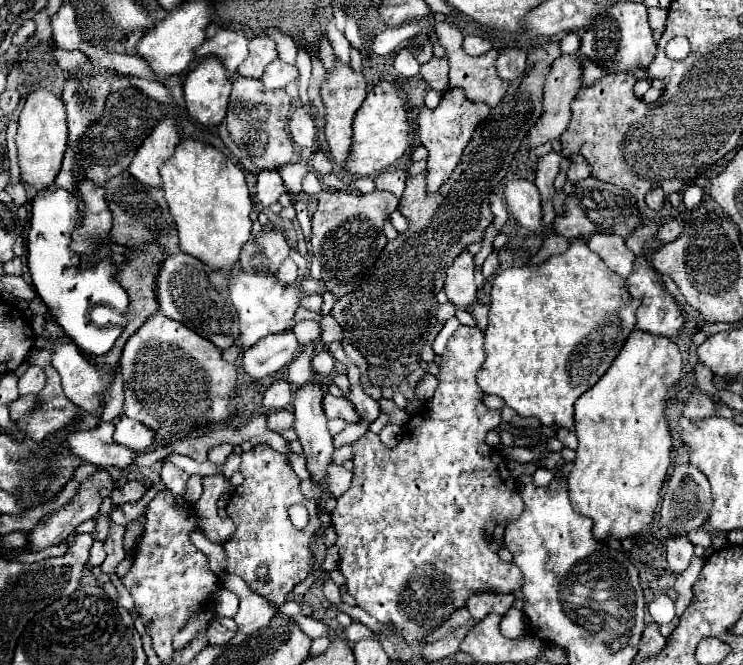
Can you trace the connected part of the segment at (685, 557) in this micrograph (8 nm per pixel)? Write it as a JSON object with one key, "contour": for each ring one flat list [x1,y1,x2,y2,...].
{"contour":[[674,536,668,538,668,566,674,574,680,574,688,568,690,558,694,556,694,546,686,536]]}

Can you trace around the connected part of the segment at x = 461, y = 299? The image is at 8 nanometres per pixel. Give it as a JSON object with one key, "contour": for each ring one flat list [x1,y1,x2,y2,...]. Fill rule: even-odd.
{"contour":[[462,250,452,266,446,270,444,292,452,304,466,308,476,302,476,283,474,279,474,256]]}

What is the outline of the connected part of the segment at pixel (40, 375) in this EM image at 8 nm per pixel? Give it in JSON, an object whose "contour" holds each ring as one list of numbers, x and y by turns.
{"contour":[[28,366,28,370,18,380,18,392,22,396,26,394,38,394,46,384,46,374,38,366]]}

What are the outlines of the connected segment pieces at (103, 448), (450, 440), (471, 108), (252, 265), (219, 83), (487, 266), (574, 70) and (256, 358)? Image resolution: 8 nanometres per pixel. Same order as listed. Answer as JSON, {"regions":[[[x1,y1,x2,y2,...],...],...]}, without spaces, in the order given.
{"regions":[[[100,422,94,430,80,430,80,432,68,432,68,448,80,456,84,462,90,462,94,466,102,468,128,468,142,452,120,446,112,438,114,424]],[[460,326,452,338,448,340,442,356,440,356,440,372,438,372,438,386,436,386,436,392,434,396,426,402,426,408,422,410,424,414,416,414,410,418,410,422,404,426,404,432,408,432,408,438,402,438,400,444,392,450,388,450,378,434,374,432,366,432,360,440,356,440,352,444,354,448,354,480,352,480,352,486,350,490,338,498,338,504,336,504,336,510,332,512,332,524,338,532,338,540,336,540,336,546,340,550,340,564,338,564,338,570,346,576,346,586,348,586,348,594,352,594,356,598,356,604,360,608,364,608,370,616,374,616,378,622,382,624,392,624,396,628,396,632,406,640,406,642,422,642,422,638,434,630,436,626,442,624,442,620,446,620,456,608,462,608,468,600,468,596,476,594,476,592,502,592,502,594,508,594,508,592,514,592,514,590,520,590,522,588,522,574,520,570,512,564,512,562,502,562,498,558,496,552,492,552,488,540,484,540,484,526,486,522,494,520,494,522,512,522,514,518,518,518,524,510,524,502,522,502,522,496,516,488,516,482,514,478,510,476,510,472,506,470,506,460,504,460,504,468,502,468,502,458,498,454,498,450,490,448,484,438,486,434,492,430,492,428,498,428,500,422,502,422,502,414,500,410,490,410,484,406,482,402,482,396,484,392,480,390,480,386,476,384,476,372,480,370,484,362,484,334,480,328,470,328,470,326]],[[450,88,450,90,446,90,446,92,442,94,440,104,438,104,434,110,430,110,430,108,426,108,426,106,420,108,420,114,418,114,418,134,420,134,420,142,422,142,422,144,426,146,426,150,428,150,426,194,434,194,434,192,448,180,448,176,452,174,452,170,458,166,460,156,462,156,462,150,464,150,466,144,470,142,470,138,472,138,476,126,478,126,480,122,484,122,488,116,490,116,490,108,488,108,486,104,482,104,482,102,472,102,472,100,468,100,462,88]],[[258,232,250,236,250,242,244,244,240,252,240,264,244,272,276,272,282,260,288,256,288,242,286,238,276,232]],[[204,58,184,80,184,100,190,118,202,126,222,124,228,110,230,76,218,58]],[[490,252,490,256,486,258,486,262,484,262,484,266,482,266,482,274,484,274,484,278,492,278,492,276,496,274,498,266,500,266,498,252]],[[562,54,558,60,554,60,554,66,544,84,544,114,528,134,528,148,536,148,540,144,552,142,554,138,560,138,566,132,570,122,570,102,576,96,576,92,582,88,580,76,582,76,582,68,580,68,578,54,572,54,572,56]],[[292,330,270,334,258,346,252,346,244,352,244,372,252,380,260,380,262,376,268,376,270,372,280,370,284,364,294,360,294,352,300,348,296,336]]]}

